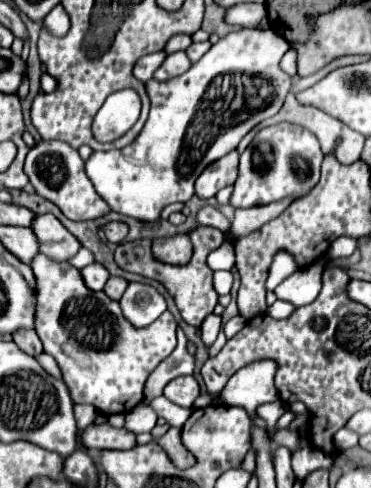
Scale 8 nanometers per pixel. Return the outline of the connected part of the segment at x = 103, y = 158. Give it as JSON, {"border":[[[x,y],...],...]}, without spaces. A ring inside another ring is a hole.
{"border":[[[240,28],[220,38],[180,78],[170,78],[168,82],[146,82],[152,106],[148,122],[144,124],[144,130],[138,134],[138,138],[122,150],[94,152],[88,162],[84,163],[86,174],[92,180],[96,192],[114,212],[144,222],[158,220],[160,212],[168,204],[188,202],[194,196],[194,180],[208,166],[208,162],[214,162],[216,158],[222,158],[224,154],[234,150],[256,124],[274,116],[282,108],[290,92],[290,76],[280,68],[280,60],[288,52],[288,48],[288,42],[270,28]]]}

